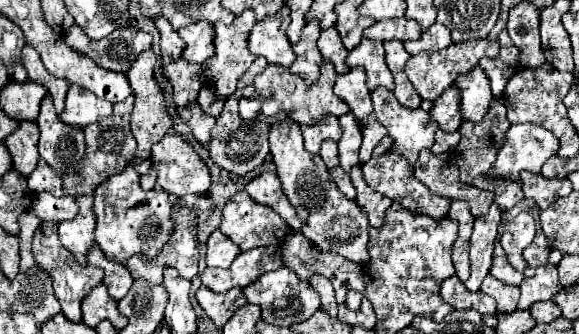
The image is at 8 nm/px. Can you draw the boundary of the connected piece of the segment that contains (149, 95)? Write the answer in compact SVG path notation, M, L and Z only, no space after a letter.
M146 50L134 60L134 66L126 72L126 78L128 78L132 92L134 92L134 98L136 98L134 100L134 112L130 118L130 130L138 142L138 150L136 150L138 158L150 158L152 144L160 142L164 138L164 134L172 128L172 120L166 114L164 96L162 96L162 92L154 80L154 64L156 64L156 54L152 50Z

